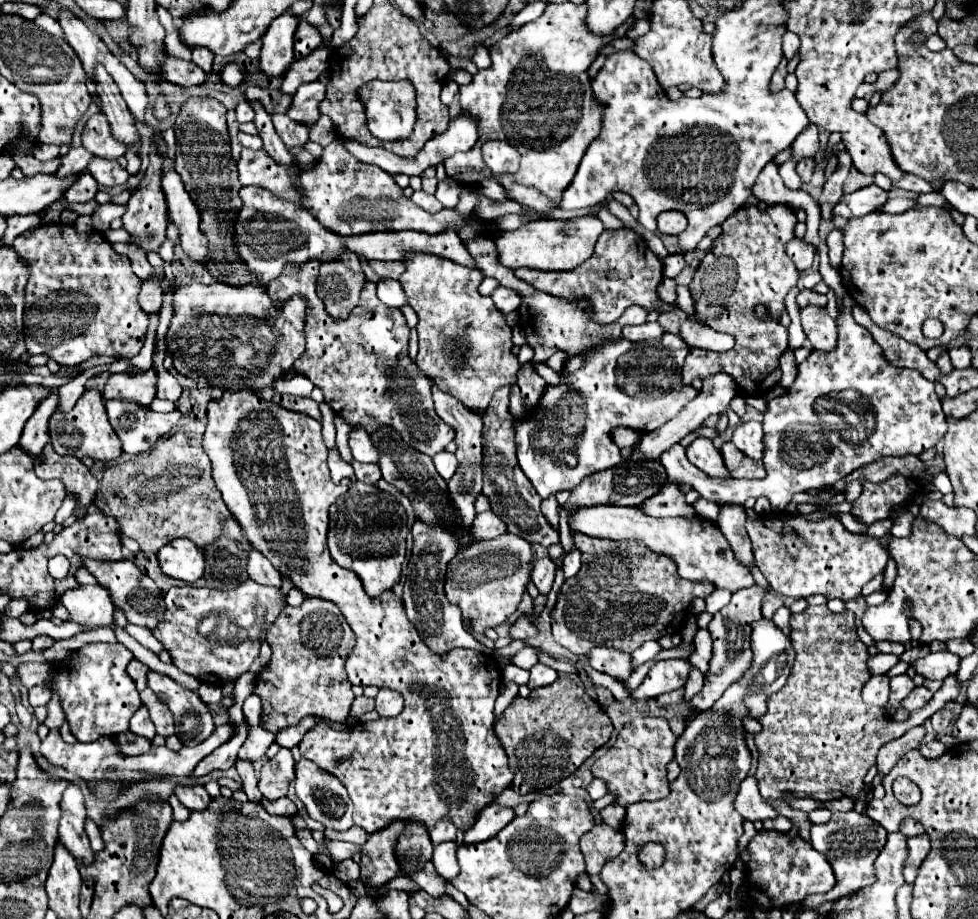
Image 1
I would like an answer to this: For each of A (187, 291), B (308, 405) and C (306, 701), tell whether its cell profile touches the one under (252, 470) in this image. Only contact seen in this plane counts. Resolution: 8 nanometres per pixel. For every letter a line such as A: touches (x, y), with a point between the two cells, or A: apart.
A: touches (248, 388)
B: touches (305, 414)
C: touches (350, 628)

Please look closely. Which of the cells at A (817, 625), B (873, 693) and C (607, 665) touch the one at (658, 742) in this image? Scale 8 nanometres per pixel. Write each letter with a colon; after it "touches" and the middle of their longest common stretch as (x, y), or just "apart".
A: apart
B: apart
C: apart

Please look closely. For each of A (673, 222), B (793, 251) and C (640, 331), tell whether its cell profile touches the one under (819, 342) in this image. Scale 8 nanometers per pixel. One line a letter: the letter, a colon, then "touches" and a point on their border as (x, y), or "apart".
A: apart
B: apart
C: apart

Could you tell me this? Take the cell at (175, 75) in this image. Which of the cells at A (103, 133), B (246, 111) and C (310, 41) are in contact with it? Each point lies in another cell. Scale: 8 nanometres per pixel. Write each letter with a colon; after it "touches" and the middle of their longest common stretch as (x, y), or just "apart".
A: apart
B: apart
C: apart

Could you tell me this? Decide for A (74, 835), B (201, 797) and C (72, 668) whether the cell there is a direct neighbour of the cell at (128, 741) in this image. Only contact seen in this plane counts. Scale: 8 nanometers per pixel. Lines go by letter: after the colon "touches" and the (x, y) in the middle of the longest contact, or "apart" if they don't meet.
A: apart
B: apart
C: touches (119, 733)

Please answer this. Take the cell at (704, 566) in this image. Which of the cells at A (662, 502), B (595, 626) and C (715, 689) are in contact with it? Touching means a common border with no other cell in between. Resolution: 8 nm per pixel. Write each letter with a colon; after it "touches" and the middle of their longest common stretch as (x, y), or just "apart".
A: touches (665, 517)
B: touches (676, 567)
C: touches (743, 588)

